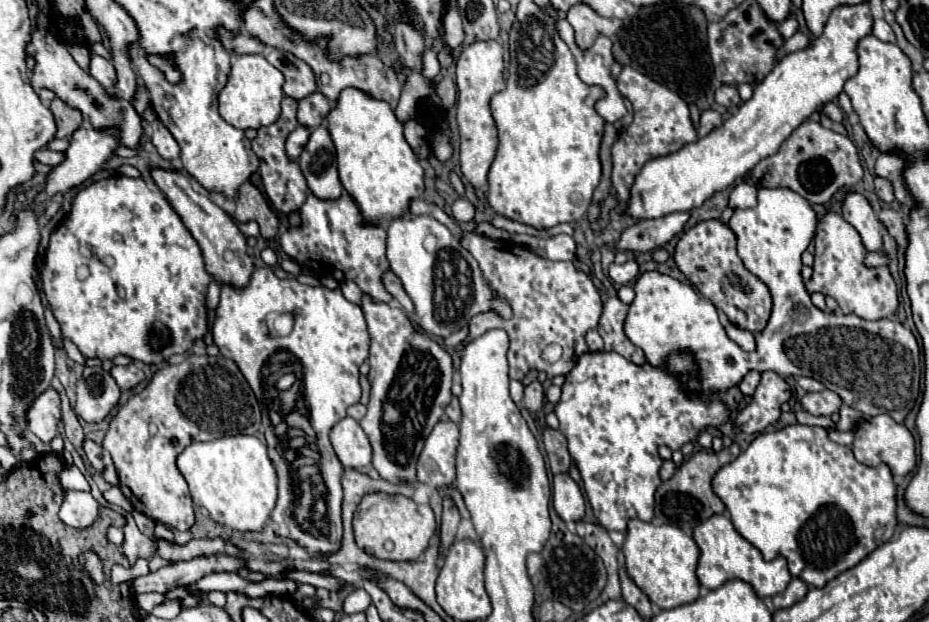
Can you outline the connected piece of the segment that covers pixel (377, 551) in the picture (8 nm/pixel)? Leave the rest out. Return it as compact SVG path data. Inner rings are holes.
M368 493L362 497L356 513L354 513L354 537L356 545L366 553L392 559L392 561L416 561L420 553L428 547L430 537L434 535L436 521L430 505L418 505L410 497L404 495L388 495L388 493ZM386 541L394 543L394 549L388 551L384 547Z

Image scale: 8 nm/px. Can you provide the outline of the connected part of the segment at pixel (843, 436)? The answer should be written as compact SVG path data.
M832 429L832 431L828 433L828 437L830 437L834 443L838 443L838 445L846 445L846 447L850 447L850 445L852 445L852 441L854 441L854 433L852 433L852 431L840 433L840 431Z

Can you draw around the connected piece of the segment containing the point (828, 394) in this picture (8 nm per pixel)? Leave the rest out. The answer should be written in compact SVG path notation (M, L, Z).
M820 391L820 393L806 393L802 397L802 409L812 415L832 415L840 409L842 399L834 391Z

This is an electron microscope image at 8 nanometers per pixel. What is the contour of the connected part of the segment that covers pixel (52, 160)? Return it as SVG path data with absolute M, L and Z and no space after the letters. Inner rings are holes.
M40 149L36 153L36 161L44 163L44 165L50 165L50 167L58 165L62 161L62 157L64 157L64 153L56 153L56 151L50 151L50 149Z

